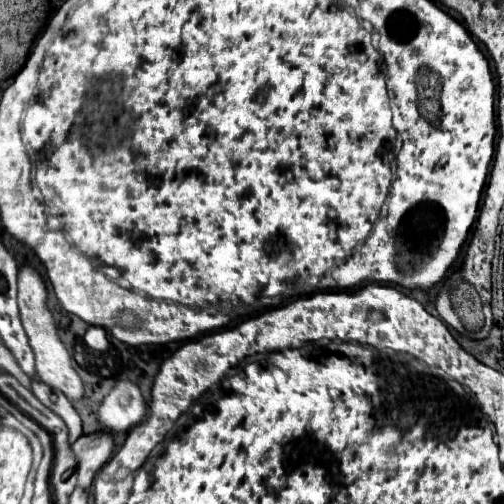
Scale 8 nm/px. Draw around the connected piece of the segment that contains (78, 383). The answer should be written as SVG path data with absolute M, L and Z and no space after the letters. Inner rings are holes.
M23 266L19 270L19 310L21 310L23 328L25 328L27 336L29 336L29 344L33 348L33 352L35 352L39 378L49 388L55 388L61 394L65 394L71 402L73 400L81 400L81 398L85 398L85 384L83 384L83 380L79 378L79 374L71 366L69 352L63 346L63 342L59 340L59 336L57 336L57 328L55 328L51 312L45 306L45 300L47 300L47 288L45 288L41 276L33 268Z

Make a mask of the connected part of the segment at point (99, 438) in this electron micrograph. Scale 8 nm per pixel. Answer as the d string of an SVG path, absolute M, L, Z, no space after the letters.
M107 432L81 436L71 450L77 460L77 488L89 490L95 480L95 474L111 456L113 436Z

